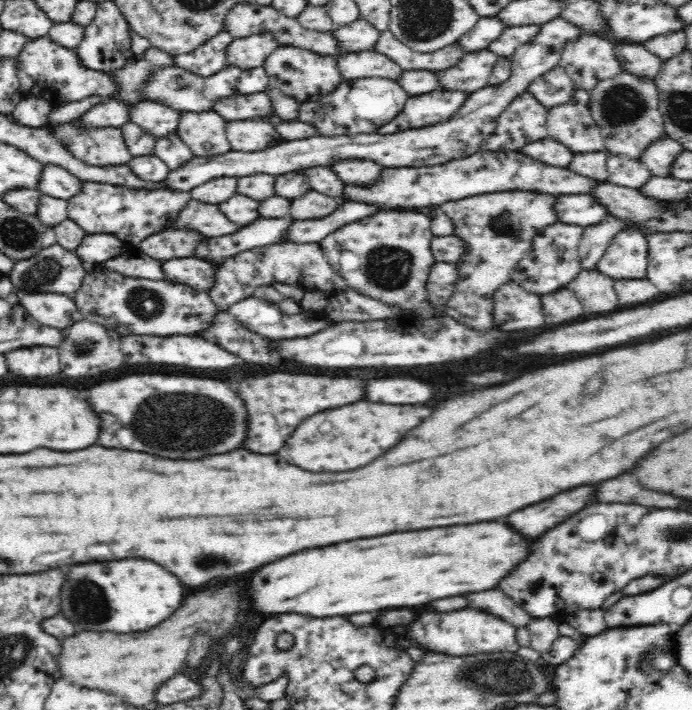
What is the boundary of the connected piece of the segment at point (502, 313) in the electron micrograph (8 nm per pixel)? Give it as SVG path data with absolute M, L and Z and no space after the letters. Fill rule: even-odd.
M514 281L502 284L494 292L494 326L502 330L524 330L524 328L540 328L544 324L540 295L525 291Z

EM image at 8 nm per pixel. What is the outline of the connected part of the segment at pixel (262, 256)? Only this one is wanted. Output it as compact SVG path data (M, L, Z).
M282 242L274 246L256 248L250 252L242 252L234 258L226 258L226 262L214 264L216 282L208 293L219 310L226 311L229 306L239 300L252 297L256 286L280 282L293 284L302 290L324 290L324 292L340 292L348 289L348 283L326 262L326 256L318 244L292 244Z

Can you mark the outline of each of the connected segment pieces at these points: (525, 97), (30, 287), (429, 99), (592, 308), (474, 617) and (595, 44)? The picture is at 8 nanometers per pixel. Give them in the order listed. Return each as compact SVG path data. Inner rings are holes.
M528 91L523 92L504 109L495 133L484 141L482 150L518 151L530 142L546 138L548 111Z
M58 243L43 248L38 255L26 260L15 261L10 272L10 281L18 292L23 294L54 294L72 296L81 287L89 268L80 260L76 253L60 246Z
M438 89L424 96L409 97L396 120L381 126L376 133L391 135L444 122L456 114L468 95L466 92Z
M584 270L572 284L568 284L568 288L590 314L604 314L620 308L620 300L614 294L614 280L602 272Z
M456 610L456 612L422 612L410 626L408 638L416 644L450 656L470 656L480 653L513 652L520 648L516 638L517 628L500 620L498 616L482 610Z
M582 34L565 45L559 65L571 77L576 89L590 91L598 82L624 71L614 57L614 50L615 43L594 34Z

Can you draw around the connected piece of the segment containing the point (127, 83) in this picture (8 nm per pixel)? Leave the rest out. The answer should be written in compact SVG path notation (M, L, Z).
M154 47L134 55L132 61L124 64L123 68L110 71L109 76L113 78L117 88L112 96L106 99L114 99L132 106L142 101L148 101L143 94L144 86L156 76L158 69L173 67L175 58L168 55L168 52Z

